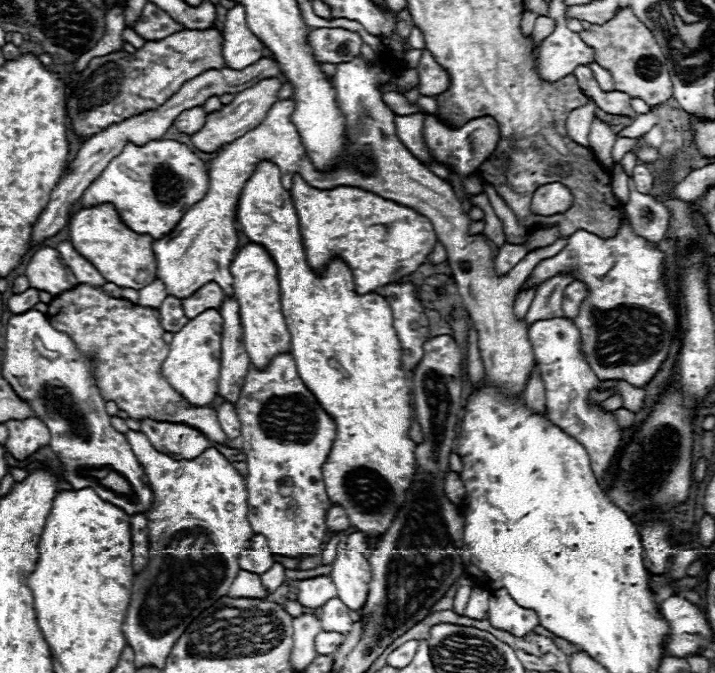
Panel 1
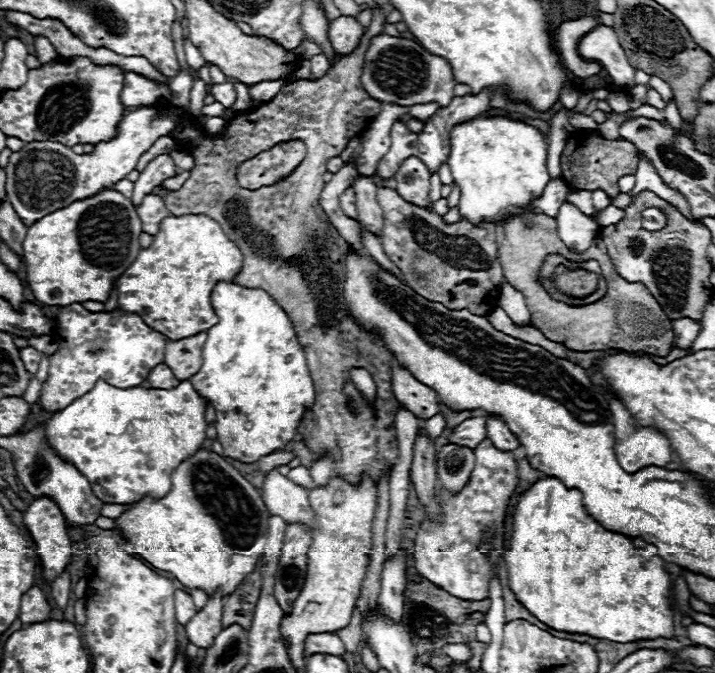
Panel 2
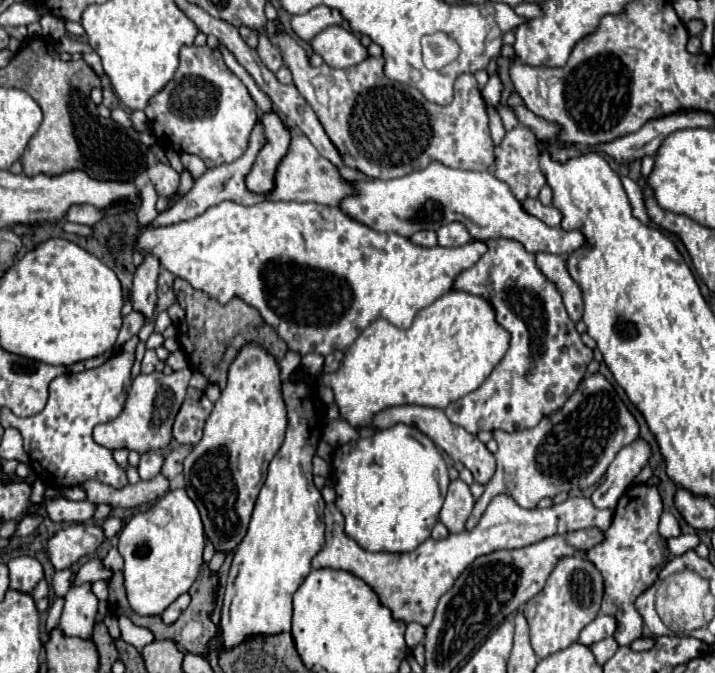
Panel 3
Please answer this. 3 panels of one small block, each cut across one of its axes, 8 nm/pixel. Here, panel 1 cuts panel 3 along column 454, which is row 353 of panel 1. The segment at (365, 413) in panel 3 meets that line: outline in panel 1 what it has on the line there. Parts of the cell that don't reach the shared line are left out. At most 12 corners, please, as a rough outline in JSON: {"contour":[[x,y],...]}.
{"contour":[[262,160],[236,222],[278,266],[298,376],[336,422],[328,498],[388,530],[416,472],[392,308],[306,260]]}

